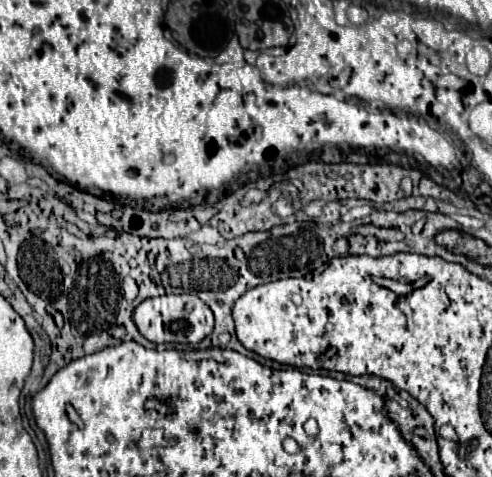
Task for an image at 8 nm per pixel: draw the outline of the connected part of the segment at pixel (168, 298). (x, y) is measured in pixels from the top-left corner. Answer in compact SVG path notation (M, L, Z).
M162 295L144 299L132 315L138 331L152 343L200 343L214 329L214 317L204 301L190 295Z

